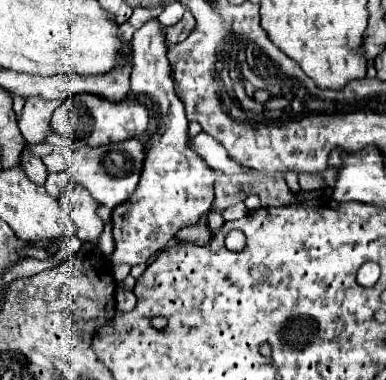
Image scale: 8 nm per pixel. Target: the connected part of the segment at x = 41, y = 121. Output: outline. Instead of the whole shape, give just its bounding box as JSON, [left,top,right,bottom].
[19,97,61,145]

